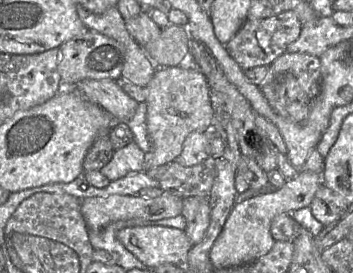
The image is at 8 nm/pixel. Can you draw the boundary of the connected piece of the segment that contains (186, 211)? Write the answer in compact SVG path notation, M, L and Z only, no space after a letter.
M194 196L183 199L181 216L186 220L184 231L191 244L198 244L210 225L209 197Z

